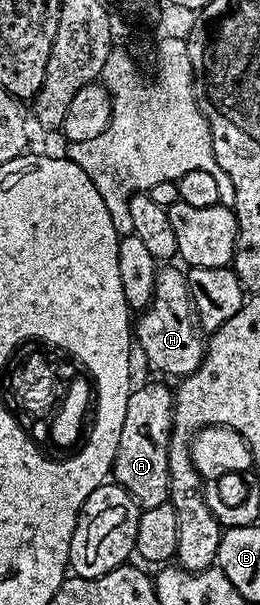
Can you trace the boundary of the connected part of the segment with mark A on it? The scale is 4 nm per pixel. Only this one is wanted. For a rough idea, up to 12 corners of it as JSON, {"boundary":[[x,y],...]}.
{"boundary":[[175,392],[127,398],[112,483],[144,510],[169,498]]}

